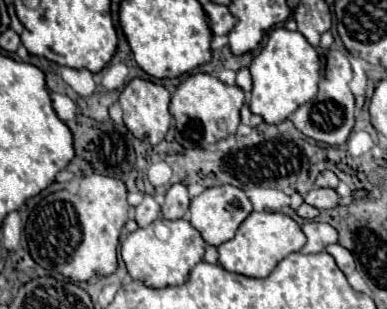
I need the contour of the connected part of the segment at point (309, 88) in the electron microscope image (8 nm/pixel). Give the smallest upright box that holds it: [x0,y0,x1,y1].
[249,28,319,124]

